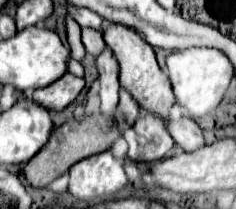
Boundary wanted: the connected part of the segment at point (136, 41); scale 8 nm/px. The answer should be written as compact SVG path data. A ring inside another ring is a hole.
M110 25L104 31L104 41L106 45L114 51L118 65L120 65L120 85L130 91L130 95L138 101L138 105L146 111L152 111L164 119L168 119L170 109L174 105L174 95L168 77L160 71L156 63L154 49L132 29L122 27L122 25Z

